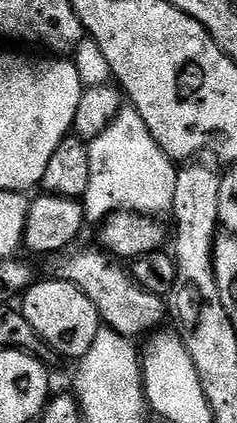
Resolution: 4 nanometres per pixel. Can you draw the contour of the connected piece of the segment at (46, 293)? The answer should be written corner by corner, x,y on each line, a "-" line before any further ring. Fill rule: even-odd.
55,279
37,280
22,294
22,312
49,350
64,357
81,359
90,350
94,337
102,326
99,311
83,291
72,282

